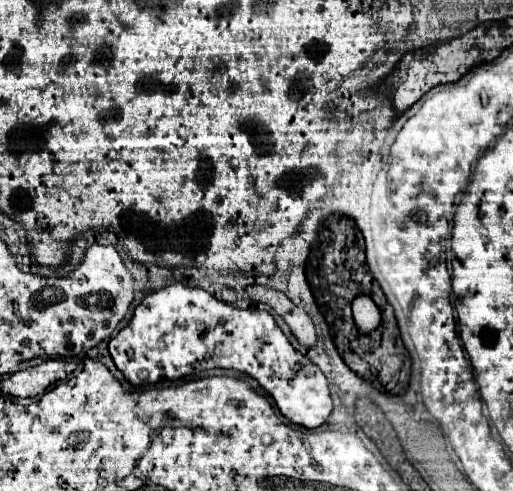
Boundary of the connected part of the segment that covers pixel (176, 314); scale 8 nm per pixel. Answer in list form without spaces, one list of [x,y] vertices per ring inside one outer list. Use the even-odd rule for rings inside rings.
[[[179,282],[147,294],[143,298],[143,302],[135,308],[135,314],[129,320],[129,324],[123,330],[119,330],[117,336],[113,336],[109,340],[109,352],[111,352],[115,366],[125,374],[125,378],[133,386],[157,384],[163,378],[177,380],[177,378],[193,374],[195,370],[233,368],[233,370],[247,372],[249,376],[253,376],[275,398],[281,414],[299,426],[317,428],[329,418],[329,414],[333,410],[325,374],[307,356],[303,356],[289,344],[289,340],[279,330],[279,326],[275,324],[275,320],[269,312],[239,310],[233,306],[223,306],[223,302],[215,300],[205,290],[189,288]],[[221,318],[227,320],[223,326],[217,322]]]

